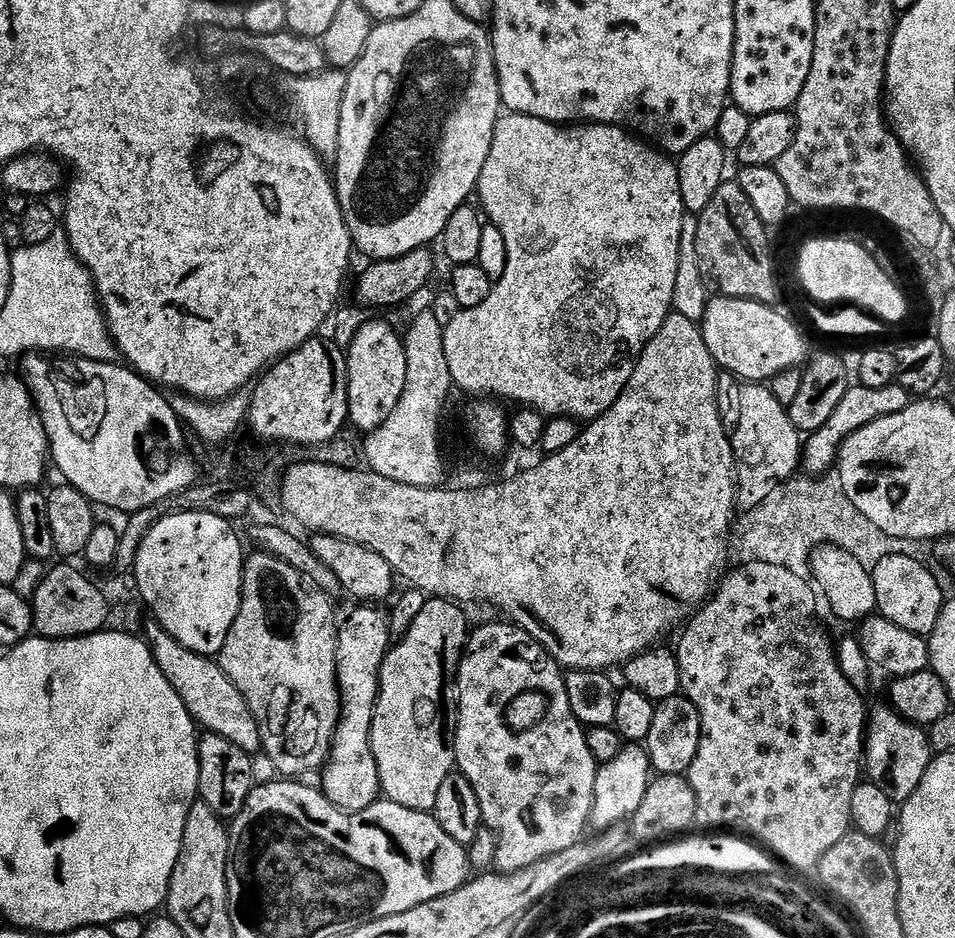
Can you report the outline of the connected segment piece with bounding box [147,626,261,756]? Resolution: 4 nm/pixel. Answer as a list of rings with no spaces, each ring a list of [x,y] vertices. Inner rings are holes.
[[[159,626],[152,627],[147,639],[156,664],[172,689],[184,701],[197,725],[211,735],[220,736],[249,755],[261,751],[261,740],[250,710],[239,690],[210,658],[200,656],[182,646],[172,635]]]

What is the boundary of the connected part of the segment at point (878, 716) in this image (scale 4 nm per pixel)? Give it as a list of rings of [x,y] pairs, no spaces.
[[[878,704],[868,712],[865,733],[864,770],[880,785],[894,804],[903,804],[913,796],[931,764],[934,753],[927,731],[905,720],[891,705]]]

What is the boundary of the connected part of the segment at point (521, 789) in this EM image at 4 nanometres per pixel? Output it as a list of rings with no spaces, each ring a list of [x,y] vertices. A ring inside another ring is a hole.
[[[503,622],[504,624],[484,624],[481,628],[476,628],[467,637],[468,654],[464,661],[460,664],[460,677],[457,678],[456,684],[460,687],[460,716],[464,720],[468,720],[469,728],[464,728],[457,734],[454,739],[454,756],[458,761],[458,768],[462,775],[469,780],[476,792],[477,800],[480,803],[483,823],[487,824],[494,830],[496,834],[496,850],[494,852],[495,869],[499,873],[516,872],[524,867],[534,864],[545,857],[548,857],[556,852],[566,850],[567,847],[572,847],[581,842],[585,835],[584,827],[589,827],[589,816],[592,810],[593,794],[595,792],[595,776],[597,774],[598,765],[596,759],[590,754],[588,749],[588,738],[583,731],[572,732],[568,736],[568,744],[564,744],[564,740],[560,737],[560,731],[563,730],[564,724],[573,723],[574,716],[570,711],[570,700],[567,695],[561,694],[556,701],[548,708],[548,713],[537,722],[533,728],[524,728],[521,732],[515,732],[512,729],[512,724],[508,721],[508,707],[515,702],[519,696],[528,696],[532,692],[532,688],[540,688],[543,684],[561,683],[562,669],[555,660],[549,656],[548,651],[532,637],[525,628],[518,628],[511,622]]]

